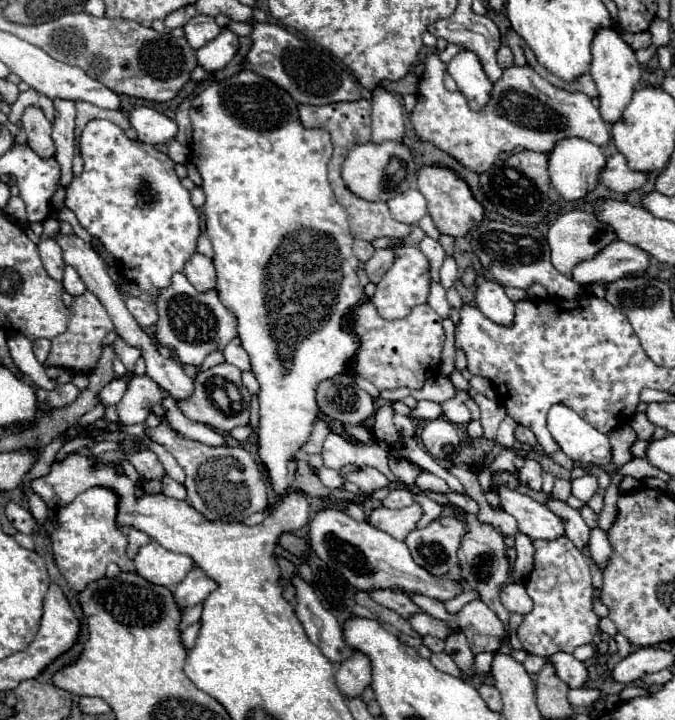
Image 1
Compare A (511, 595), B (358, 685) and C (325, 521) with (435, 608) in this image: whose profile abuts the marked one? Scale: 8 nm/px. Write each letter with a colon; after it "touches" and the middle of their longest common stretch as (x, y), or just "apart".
A: apart
B: apart
C: touches (427, 596)

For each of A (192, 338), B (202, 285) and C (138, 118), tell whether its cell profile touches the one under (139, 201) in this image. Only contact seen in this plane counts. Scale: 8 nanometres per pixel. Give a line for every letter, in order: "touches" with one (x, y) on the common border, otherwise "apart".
A: touches (169, 285)
B: touches (188, 260)
C: touches (145, 142)

